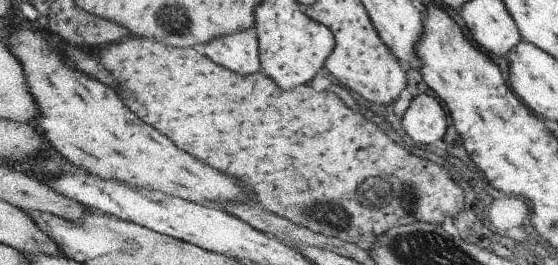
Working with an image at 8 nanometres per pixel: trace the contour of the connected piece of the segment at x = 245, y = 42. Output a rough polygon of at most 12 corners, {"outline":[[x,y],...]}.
{"outline":[[253,27],[202,46],[212,62],[242,76],[260,68]]}

